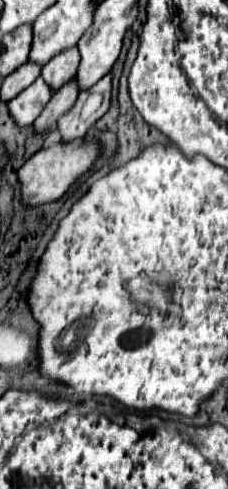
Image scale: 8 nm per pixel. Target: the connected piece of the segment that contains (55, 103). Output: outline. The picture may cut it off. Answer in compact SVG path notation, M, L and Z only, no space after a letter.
M70 80L66 86L62 86L46 104L46 108L42 110L42 114L34 120L32 128L36 132L46 132L52 124L56 124L56 120L66 114L66 110L70 110L74 106L78 98L78 88L74 86L74 80Z

